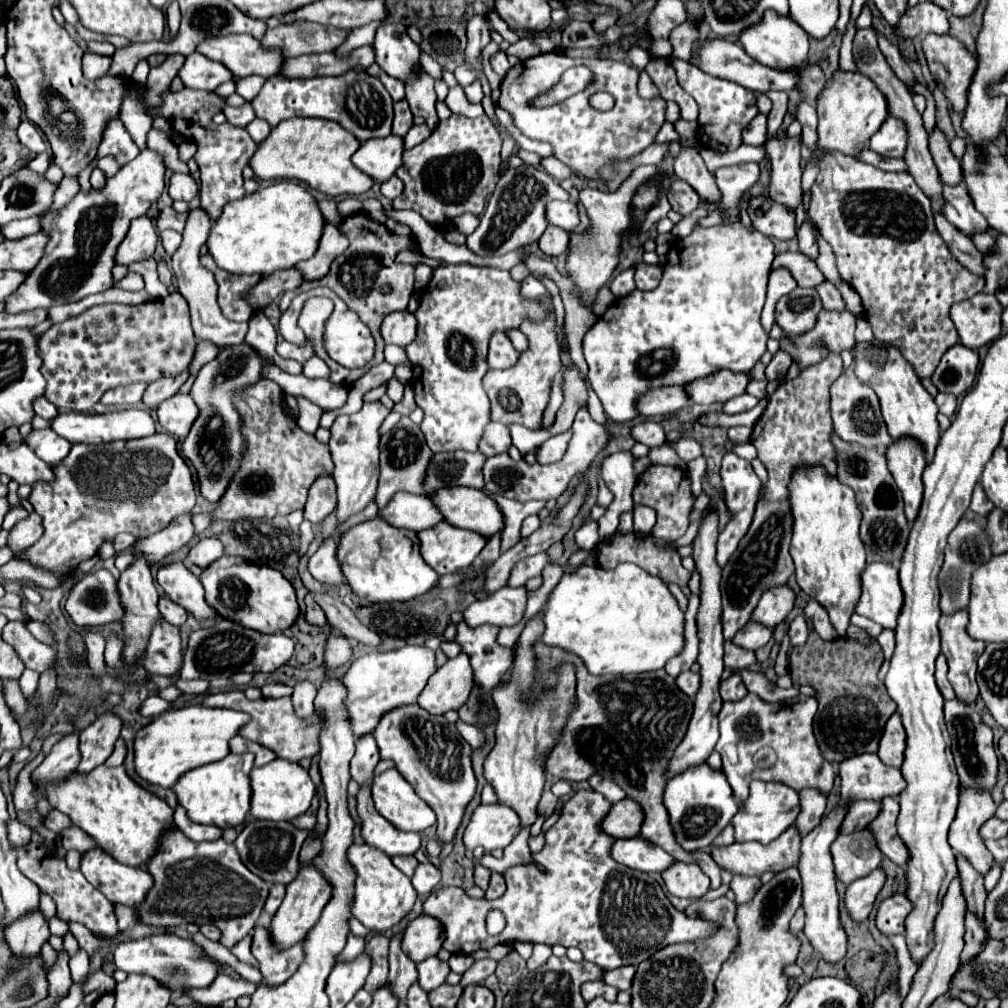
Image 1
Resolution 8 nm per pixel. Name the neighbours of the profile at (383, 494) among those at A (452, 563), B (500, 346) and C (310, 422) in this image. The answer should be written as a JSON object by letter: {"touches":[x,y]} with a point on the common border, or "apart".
{"A":"apart","B":"apart","C":"apart"}

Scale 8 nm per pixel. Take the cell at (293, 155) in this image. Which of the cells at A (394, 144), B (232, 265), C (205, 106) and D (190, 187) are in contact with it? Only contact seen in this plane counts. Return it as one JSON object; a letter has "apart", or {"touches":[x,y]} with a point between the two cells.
{"A":{"touches":[359,168]},"B":{"touches":[283,180]},"C":{"touches":[253,155]},"D":"apart"}

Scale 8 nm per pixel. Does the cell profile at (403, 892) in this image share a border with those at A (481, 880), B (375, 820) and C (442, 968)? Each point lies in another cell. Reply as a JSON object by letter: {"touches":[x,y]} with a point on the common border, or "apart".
{"A":"apart","B":{"touches":[379,849]},"C":"apart"}

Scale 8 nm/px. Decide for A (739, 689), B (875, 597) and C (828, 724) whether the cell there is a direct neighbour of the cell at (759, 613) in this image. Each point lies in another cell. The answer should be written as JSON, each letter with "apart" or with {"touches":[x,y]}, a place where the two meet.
{"A":"apart","B":"apart","C":"apart"}

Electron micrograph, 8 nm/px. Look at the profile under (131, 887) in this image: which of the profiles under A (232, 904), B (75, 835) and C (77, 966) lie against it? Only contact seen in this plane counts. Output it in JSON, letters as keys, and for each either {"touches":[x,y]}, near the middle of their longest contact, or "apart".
{"A":{"touches":[151,886]},"B":{"touches":[89,849]},"C":"apart"}

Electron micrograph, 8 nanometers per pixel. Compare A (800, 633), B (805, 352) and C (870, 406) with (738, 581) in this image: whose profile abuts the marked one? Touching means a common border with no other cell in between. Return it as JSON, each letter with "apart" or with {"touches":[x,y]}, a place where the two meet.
{"A":"apart","B":{"touches":[822,361]},"C":{"touches":[830,401]}}

